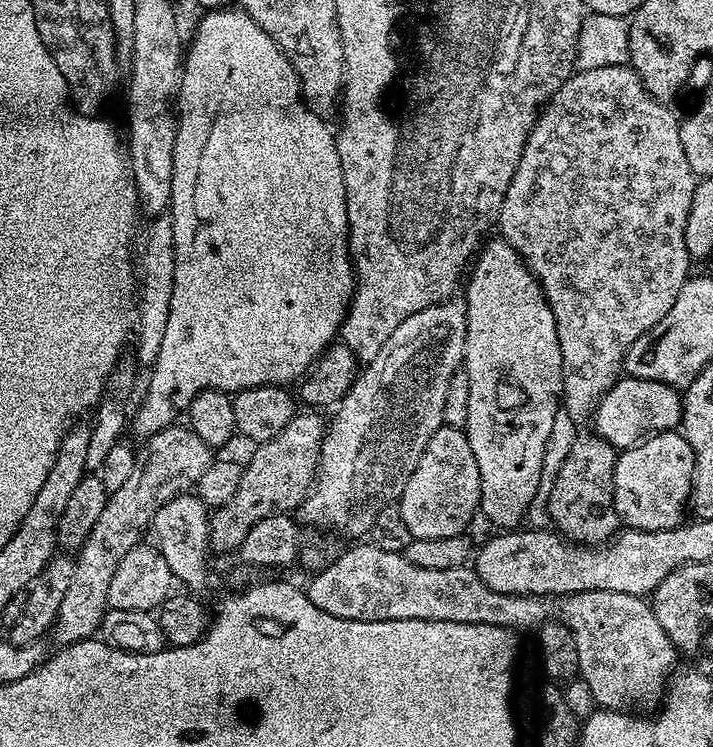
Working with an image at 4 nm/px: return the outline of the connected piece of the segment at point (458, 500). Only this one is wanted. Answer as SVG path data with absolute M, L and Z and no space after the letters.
M442 426L434 430L434 438L426 442L426 450L418 466L414 466L410 482L406 482L406 490L402 490L398 501L402 522L406 522L406 527L409 528L414 540L463 536L466 532L464 527L471 522L472 515L477 515L481 490L482 478L478 474L478 462L474 462L474 450L470 450L467 431L463 428Z

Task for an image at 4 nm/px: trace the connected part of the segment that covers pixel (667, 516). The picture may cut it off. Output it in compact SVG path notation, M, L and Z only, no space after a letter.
M679 431L657 432L634 447L623 449L617 455L612 479L612 497L621 525L643 532L679 528L689 507L693 474L694 450L690 450L690 442Z

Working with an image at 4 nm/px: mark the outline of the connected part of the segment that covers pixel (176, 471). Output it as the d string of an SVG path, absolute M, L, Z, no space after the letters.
M176 427L163 428L143 441L144 449L141 447L137 451L136 465L130 478L109 495L98 522L94 522L94 530L90 530L90 538L86 538L79 552L75 553L74 575L66 595L62 597L62 606L58 606L58 618L50 633L51 639L57 640L57 645L72 644L99 633L102 618L109 609L110 581L114 579L114 570L118 570L118 562L122 562L122 558L126 558L126 554L145 539L158 509L175 496L195 489L198 478L202 478L211 466L213 449L202 442L191 427Z

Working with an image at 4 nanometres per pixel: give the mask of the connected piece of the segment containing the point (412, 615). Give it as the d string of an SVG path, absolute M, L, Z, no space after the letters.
M356 542L340 557L315 573L306 591L310 602L334 618L358 622L383 620L433 620L493 624L513 630L532 628L545 623L545 601L538 596L511 596L490 590L482 578L468 566L450 570L426 570L414 566L402 552L382 550L371 542Z

